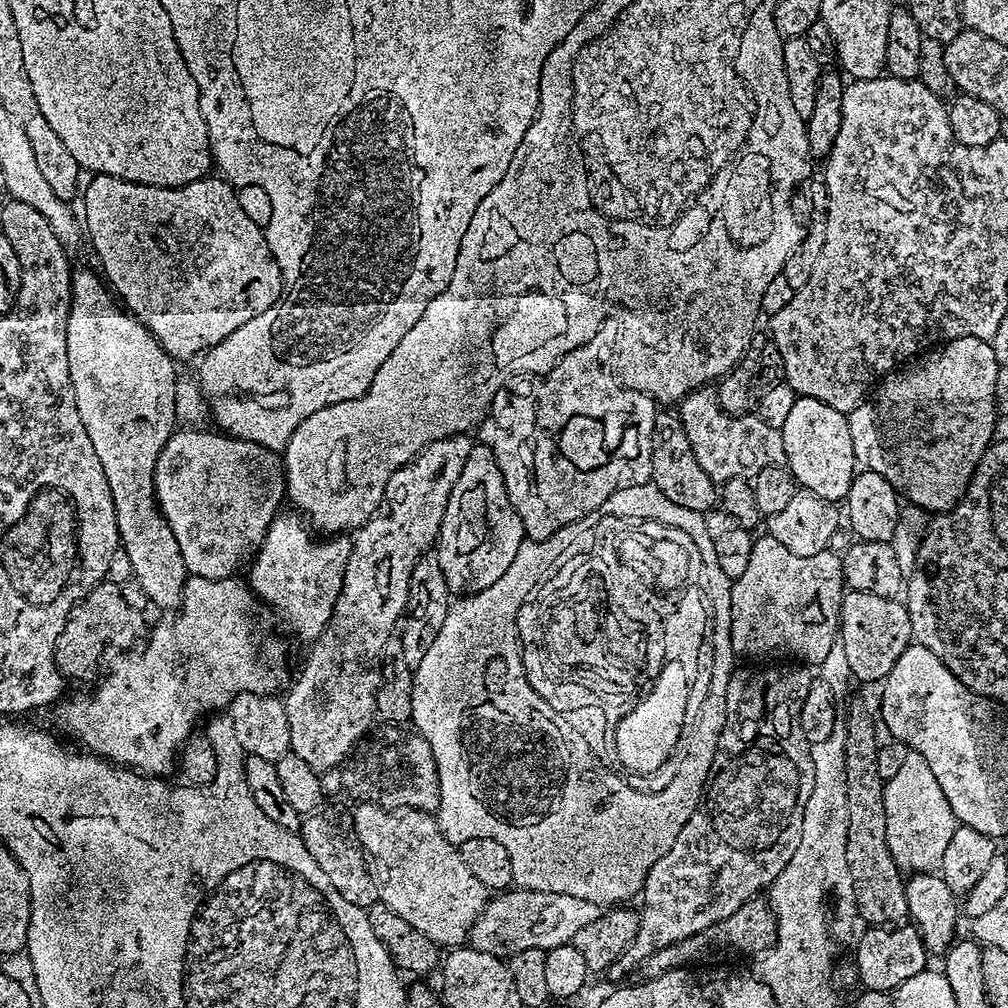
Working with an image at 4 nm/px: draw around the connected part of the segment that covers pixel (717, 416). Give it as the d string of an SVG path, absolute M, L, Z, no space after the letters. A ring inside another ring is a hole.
M711 387L696 388L690 395L685 396L678 405L678 415L686 430L686 438L690 438L690 450L694 450L694 458L698 458L698 466L702 466L702 470L706 470L706 474L714 482L723 482L739 476L751 478L766 466L785 463L780 430L766 426L765 422L760 421L756 414L729 416L720 407L717 393Z

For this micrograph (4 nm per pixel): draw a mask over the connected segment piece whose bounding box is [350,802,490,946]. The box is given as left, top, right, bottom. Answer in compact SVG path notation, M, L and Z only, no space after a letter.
M371 802L355 805L356 813L350 821L356 840L364 849L380 890L379 903L385 904L398 918L406 918L418 934L426 934L437 946L460 946L469 939L472 927L489 904L490 890L462 862L457 845L445 836L437 817L420 811L419 808L386 808Z

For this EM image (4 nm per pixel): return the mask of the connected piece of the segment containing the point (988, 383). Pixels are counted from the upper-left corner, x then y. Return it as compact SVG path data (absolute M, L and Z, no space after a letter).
M963 336L943 341L908 367L900 366L889 372L875 385L870 398L847 413L850 438L861 469L882 474L886 482L903 493L907 503L939 514L947 512L964 495L980 455L993 443L998 419L994 381L1001 366L989 341Z

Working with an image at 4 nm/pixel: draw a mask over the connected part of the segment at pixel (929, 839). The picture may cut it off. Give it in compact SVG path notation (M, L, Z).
M915 754L908 755L902 766L898 766L898 771L889 780L884 781L884 825L888 849L897 867L908 874L935 873L939 869L942 854L946 854L946 846L950 838L954 838L958 817L954 814L952 804L946 802L946 794L942 794L942 786L938 786L934 770L926 766L926 758Z

